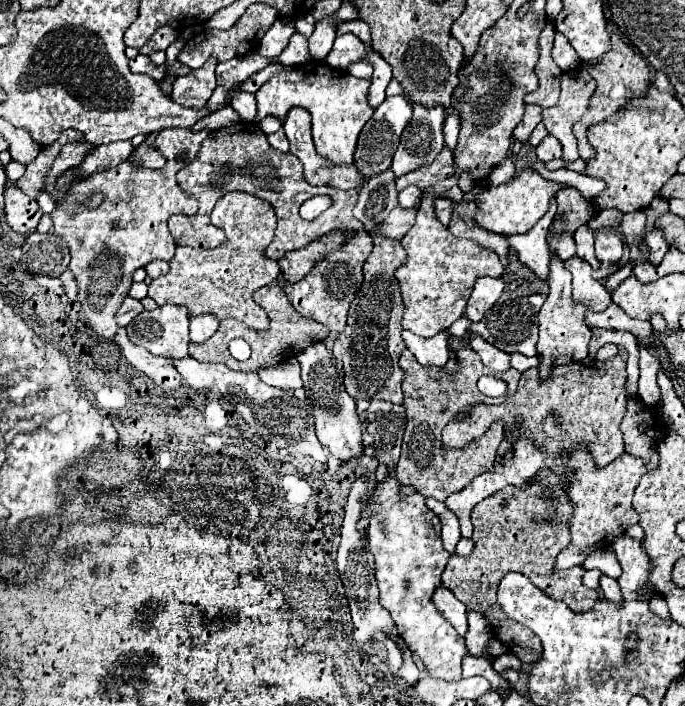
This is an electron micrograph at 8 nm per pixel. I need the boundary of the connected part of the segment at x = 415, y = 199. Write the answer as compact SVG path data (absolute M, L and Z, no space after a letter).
M407 186L399 192L399 206L401 208L413 208L419 204L421 198L421 190L417 186Z

